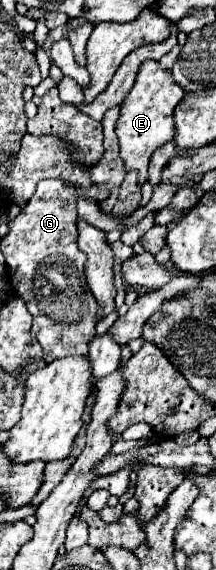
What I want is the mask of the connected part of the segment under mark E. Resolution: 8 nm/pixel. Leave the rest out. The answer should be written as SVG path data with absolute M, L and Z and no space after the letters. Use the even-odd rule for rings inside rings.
M148 59L142 63L136 83L120 107L120 117L116 123L116 135L120 141L120 157L126 165L126 171L132 171L132 169L138 171L140 185L148 181L148 163L152 153L176 137L174 107L180 103L184 93L186 91L174 81L170 69L164 69L158 61Z

